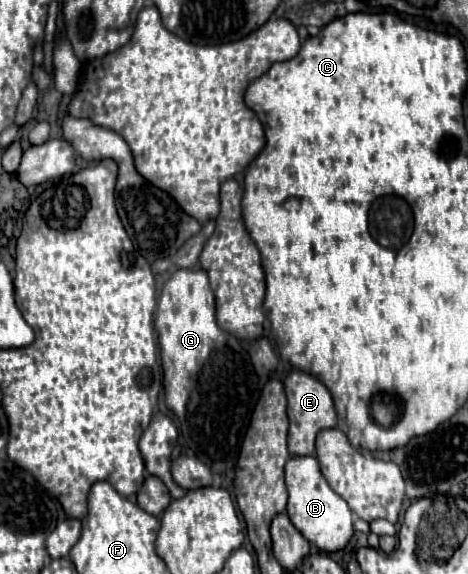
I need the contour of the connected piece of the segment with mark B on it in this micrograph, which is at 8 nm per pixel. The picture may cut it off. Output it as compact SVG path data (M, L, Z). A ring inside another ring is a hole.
M306 455L306 457L292 457L286 463L286 487L288 487L288 515L296 529L310 541L314 543L320 551L332 553L342 549L352 533L352 511L348 503L328 485L324 475L320 473L320 463L316 457Z

